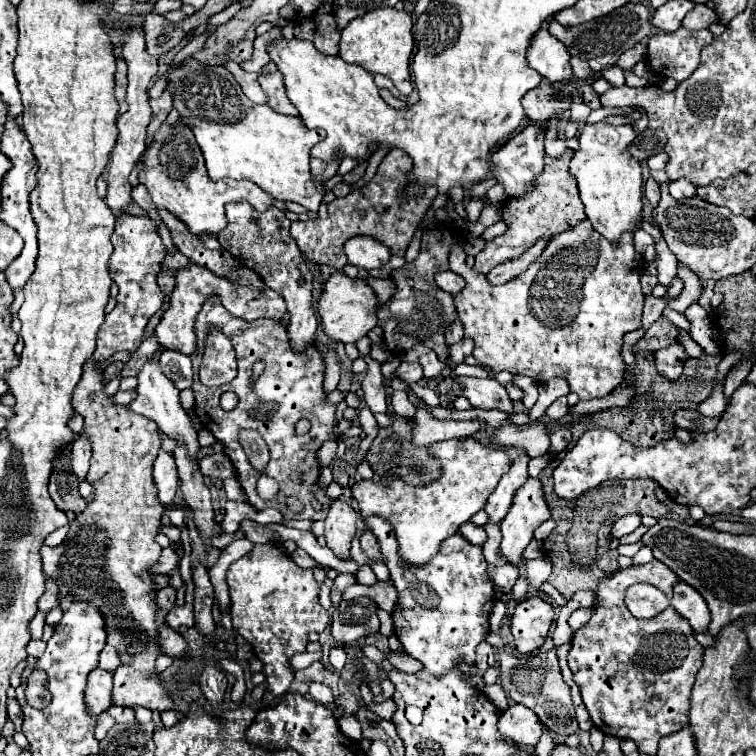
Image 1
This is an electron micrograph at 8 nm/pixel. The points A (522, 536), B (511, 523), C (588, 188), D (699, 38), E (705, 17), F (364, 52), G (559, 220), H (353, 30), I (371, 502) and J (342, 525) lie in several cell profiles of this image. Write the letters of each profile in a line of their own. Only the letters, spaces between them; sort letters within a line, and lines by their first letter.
A B
C
D
E
F H
G
I
J

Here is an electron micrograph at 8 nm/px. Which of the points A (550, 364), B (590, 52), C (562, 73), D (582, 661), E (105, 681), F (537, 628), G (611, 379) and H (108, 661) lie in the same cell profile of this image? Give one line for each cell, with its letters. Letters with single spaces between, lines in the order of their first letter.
A G
B
C
D
E
F
H

